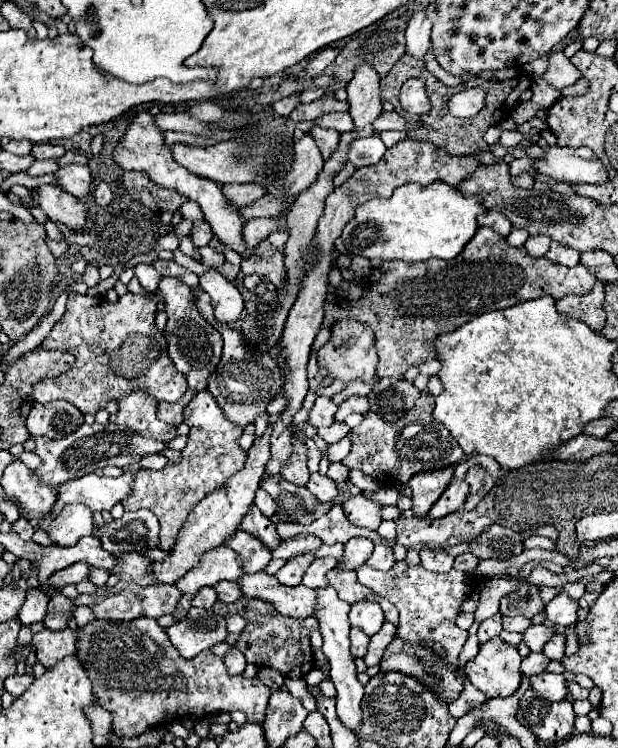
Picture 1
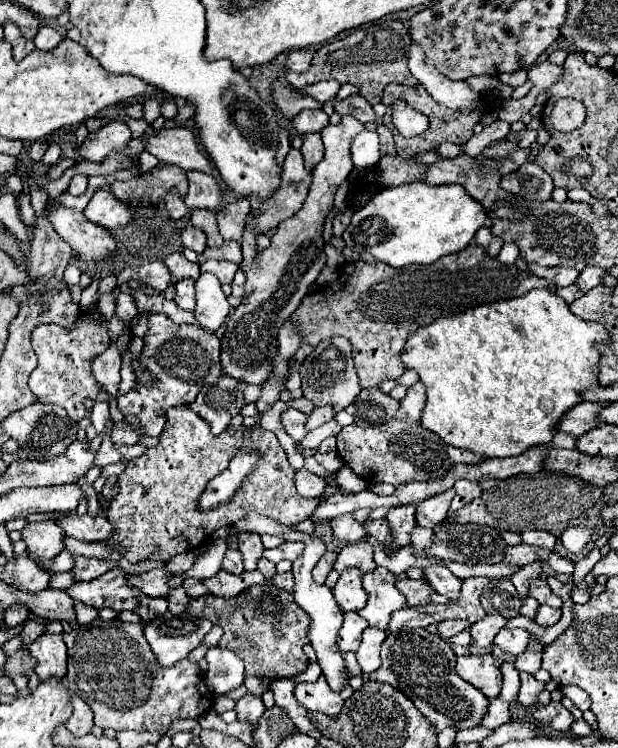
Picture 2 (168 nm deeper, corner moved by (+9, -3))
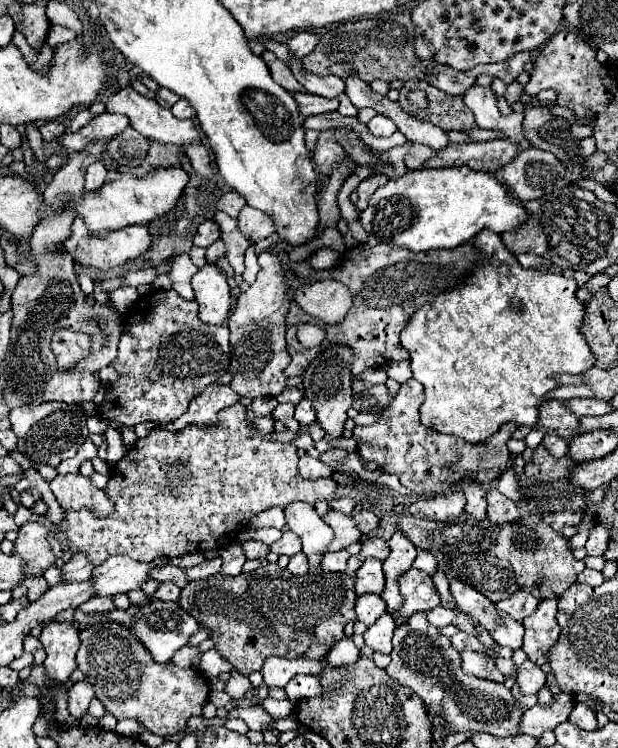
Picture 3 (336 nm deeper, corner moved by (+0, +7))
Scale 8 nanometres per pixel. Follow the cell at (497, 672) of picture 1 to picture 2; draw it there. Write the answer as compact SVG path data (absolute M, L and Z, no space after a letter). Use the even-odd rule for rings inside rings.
M492 654L482 656L460 656L456 672L462 680L478 688L486 698L496 698L502 690L502 672L494 666Z

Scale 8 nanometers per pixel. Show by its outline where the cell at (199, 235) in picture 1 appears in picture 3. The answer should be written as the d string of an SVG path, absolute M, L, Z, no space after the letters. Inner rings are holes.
M207 220L207 222L203 222L203 224L199 226L193 244L195 244L195 246L201 246L201 248L209 248L215 240L219 240L219 236L221 236L219 226L217 226L213 220Z

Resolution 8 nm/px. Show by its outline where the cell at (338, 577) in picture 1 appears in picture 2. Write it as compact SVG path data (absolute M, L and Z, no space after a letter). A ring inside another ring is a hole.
M346 568L336 586L332 588L332 594L338 602L338 606L344 610L344 612L350 612L350 610L360 610L366 602L366 592L362 588L362 578L360 578L360 570L356 568Z

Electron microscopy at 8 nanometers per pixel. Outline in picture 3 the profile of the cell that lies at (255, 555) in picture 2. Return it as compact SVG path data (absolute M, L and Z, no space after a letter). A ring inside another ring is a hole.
M247 540L241 546L243 546L243 554L245 554L247 560L265 560L267 554L269 554L269 548L263 542Z

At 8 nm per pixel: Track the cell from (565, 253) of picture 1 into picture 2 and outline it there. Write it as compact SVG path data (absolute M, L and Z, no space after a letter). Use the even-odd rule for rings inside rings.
M528 264L528 270L530 270L530 272L534 272L536 276L550 278L550 282L552 282L552 284L556 284L558 288L574 284L576 276L580 274L576 268L566 268L566 266L552 266L552 268L544 268L544 266L538 266L538 264Z

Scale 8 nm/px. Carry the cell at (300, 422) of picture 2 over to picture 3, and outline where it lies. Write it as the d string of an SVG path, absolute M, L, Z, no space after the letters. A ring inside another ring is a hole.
M279 404L279 406L271 412L271 418L283 422L291 432L297 432L297 430L299 430L299 424L297 424L297 420L293 418L293 408L295 408L293 404Z

